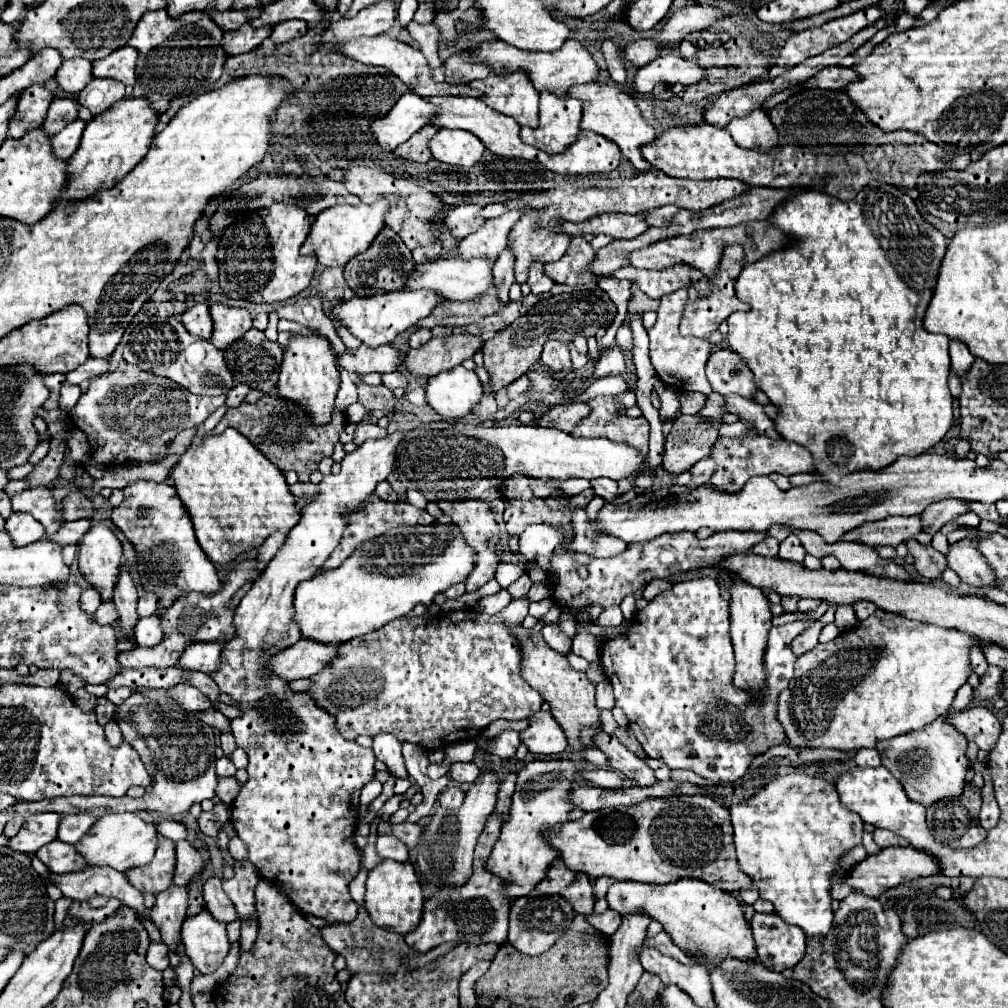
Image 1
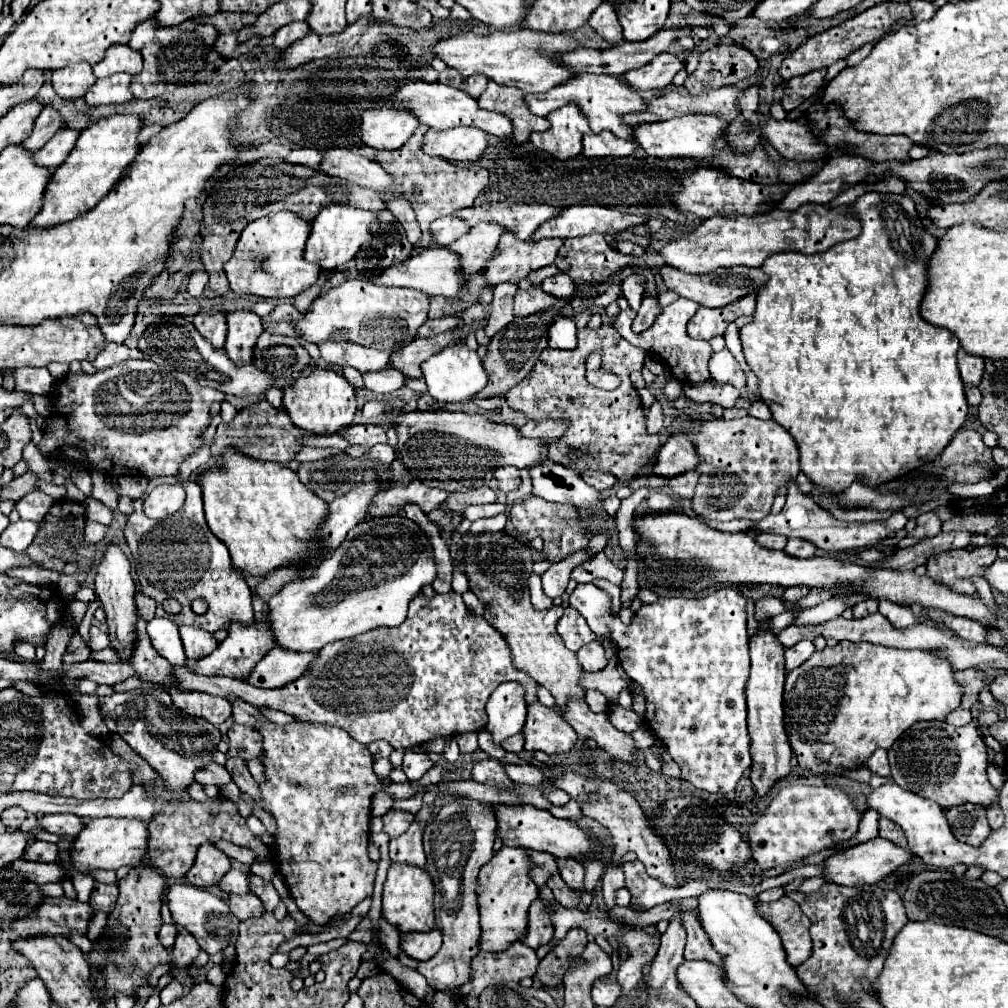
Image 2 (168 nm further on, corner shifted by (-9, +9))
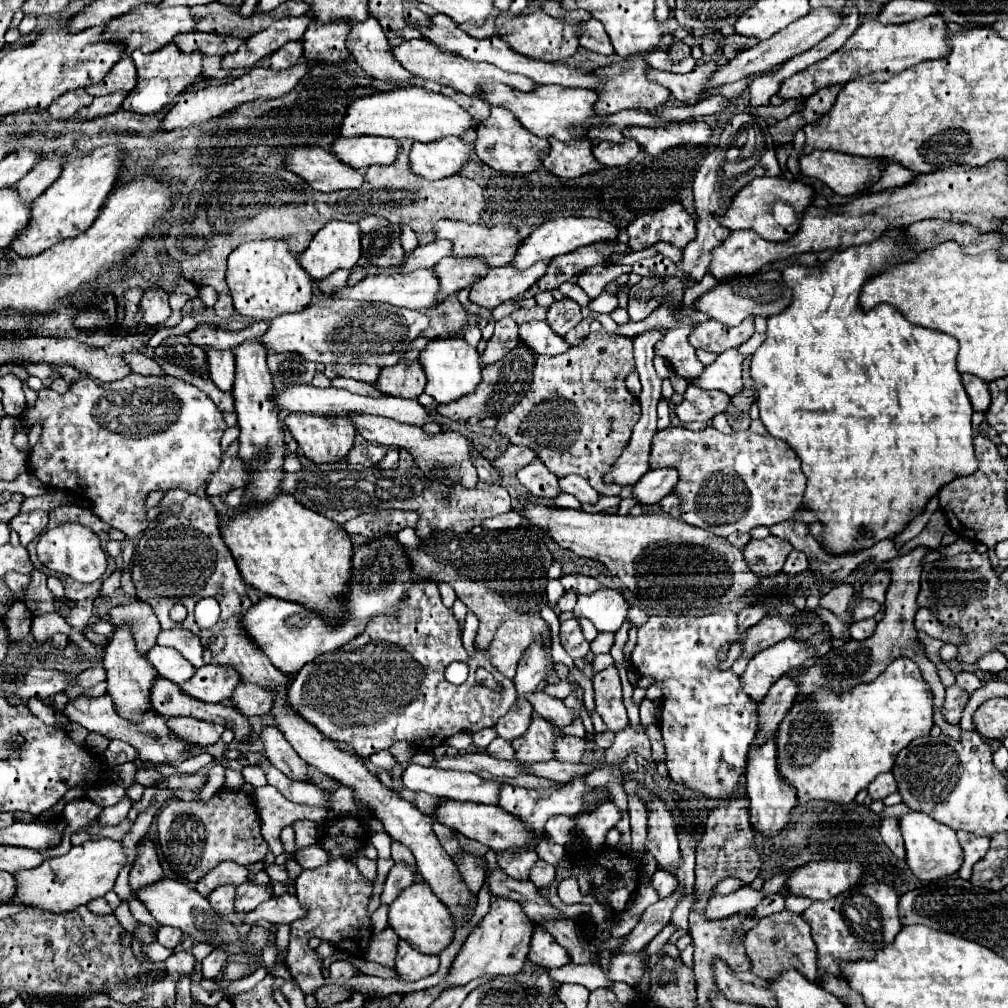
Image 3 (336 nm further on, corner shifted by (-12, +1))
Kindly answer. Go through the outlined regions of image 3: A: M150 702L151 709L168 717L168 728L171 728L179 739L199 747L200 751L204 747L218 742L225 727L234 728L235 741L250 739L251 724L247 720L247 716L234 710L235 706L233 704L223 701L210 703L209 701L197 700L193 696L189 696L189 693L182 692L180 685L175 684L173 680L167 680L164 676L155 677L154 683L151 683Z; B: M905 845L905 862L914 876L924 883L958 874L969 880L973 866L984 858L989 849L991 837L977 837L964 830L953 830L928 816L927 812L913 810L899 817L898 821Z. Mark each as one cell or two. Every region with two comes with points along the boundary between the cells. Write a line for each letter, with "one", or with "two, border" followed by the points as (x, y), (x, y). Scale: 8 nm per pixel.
A: two, border (168, 718), (185, 715), (199, 719), (220, 721), (225, 726)
B: two, border (957, 831), (956, 837), (962, 848), (962, 863), (957, 873)

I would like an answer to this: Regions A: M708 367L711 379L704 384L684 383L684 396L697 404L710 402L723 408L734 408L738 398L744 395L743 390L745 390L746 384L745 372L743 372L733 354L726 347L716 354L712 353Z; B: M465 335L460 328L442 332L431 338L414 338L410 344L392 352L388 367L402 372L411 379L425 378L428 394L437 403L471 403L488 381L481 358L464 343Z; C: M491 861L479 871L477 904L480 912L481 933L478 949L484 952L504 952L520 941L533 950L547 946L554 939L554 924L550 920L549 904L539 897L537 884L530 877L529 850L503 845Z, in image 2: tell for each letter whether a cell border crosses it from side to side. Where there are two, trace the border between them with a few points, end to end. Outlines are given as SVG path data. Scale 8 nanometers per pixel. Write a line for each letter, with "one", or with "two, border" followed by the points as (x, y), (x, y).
A: two, border (711, 379), (730, 383), (742, 390)
B: two, border (463, 343), (445, 346), (430, 355), (421, 364), (422, 376)
C: two, border (538, 897), (527, 908), (525, 935)

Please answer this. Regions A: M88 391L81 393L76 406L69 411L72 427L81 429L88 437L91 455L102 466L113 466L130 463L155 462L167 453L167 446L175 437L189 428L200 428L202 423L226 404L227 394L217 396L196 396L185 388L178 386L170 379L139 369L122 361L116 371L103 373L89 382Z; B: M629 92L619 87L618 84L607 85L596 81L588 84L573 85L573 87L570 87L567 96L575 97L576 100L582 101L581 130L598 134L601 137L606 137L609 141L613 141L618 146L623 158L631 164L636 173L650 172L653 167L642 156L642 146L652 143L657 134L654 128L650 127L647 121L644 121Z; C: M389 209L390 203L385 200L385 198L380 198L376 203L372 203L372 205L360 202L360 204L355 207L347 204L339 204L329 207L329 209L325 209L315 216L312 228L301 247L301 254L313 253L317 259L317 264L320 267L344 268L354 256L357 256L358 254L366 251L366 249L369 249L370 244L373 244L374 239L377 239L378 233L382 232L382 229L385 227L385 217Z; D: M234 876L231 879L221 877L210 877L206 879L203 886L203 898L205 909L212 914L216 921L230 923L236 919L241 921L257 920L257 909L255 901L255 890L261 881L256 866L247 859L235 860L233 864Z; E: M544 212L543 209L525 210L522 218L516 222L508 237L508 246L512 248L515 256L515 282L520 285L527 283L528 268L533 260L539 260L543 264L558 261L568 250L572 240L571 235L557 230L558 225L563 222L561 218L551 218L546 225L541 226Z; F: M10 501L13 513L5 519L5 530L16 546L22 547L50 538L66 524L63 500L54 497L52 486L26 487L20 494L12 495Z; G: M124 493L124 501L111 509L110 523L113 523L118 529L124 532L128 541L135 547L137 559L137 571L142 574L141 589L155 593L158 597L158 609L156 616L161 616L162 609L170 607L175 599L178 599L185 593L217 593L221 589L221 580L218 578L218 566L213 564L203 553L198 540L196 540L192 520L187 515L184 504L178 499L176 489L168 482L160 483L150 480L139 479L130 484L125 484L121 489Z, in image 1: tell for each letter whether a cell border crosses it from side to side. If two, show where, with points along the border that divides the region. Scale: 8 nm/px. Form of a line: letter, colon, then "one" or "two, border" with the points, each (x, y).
A: one
B: one
C: one
D: two, border (223, 879), (221, 881), (222, 888), (233, 904), (239, 918)
E: one
F: two, border (13, 512), (20, 511), (31, 515), (43, 527), (45, 537)
G: one

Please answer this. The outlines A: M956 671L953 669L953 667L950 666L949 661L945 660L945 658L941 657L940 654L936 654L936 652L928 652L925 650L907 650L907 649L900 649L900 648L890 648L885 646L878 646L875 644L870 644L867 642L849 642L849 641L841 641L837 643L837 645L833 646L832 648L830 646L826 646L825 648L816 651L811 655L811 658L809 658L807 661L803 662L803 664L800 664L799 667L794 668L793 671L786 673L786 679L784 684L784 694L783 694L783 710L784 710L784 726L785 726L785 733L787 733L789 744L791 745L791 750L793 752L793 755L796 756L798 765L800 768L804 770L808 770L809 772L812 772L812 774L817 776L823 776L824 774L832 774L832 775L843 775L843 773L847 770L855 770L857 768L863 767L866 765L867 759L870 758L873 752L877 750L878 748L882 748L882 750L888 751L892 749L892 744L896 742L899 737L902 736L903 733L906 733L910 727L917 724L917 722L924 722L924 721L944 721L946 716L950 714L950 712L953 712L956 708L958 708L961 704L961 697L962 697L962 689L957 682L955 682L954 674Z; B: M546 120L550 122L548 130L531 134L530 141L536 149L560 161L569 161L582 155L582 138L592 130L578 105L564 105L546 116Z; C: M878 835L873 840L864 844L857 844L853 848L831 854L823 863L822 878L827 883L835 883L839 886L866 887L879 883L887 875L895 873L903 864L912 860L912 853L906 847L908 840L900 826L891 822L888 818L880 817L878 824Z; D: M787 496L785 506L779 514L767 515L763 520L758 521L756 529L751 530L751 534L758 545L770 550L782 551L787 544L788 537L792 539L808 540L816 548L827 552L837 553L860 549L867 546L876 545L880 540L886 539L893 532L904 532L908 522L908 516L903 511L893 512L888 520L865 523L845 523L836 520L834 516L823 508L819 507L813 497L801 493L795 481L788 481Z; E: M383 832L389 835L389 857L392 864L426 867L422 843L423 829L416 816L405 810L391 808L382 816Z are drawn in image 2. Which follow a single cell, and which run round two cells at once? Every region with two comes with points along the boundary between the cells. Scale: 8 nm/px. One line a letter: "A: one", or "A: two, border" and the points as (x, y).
A: one
B: one
C: two, border (878, 836), (892, 841), (905, 848)
D: two, border (753, 535), (756, 532), (770, 531), (773, 534), (782, 534), (787, 537)
E: two, border (415, 821), (403, 833), (391, 839)

